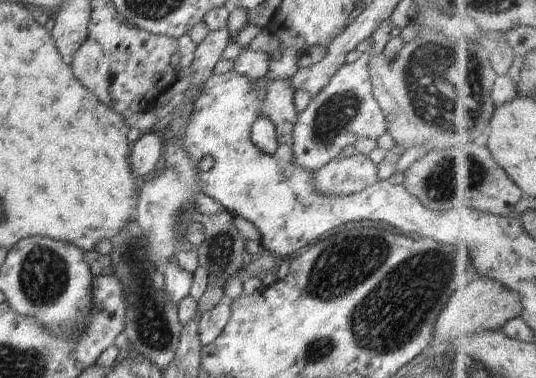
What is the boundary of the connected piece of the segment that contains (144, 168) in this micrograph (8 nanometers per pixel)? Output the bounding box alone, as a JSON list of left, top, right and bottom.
[128,130,164,179]

